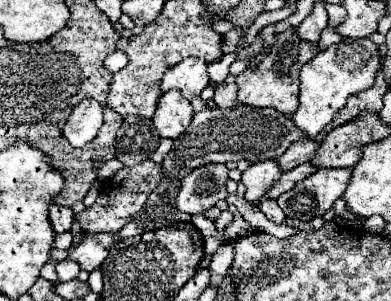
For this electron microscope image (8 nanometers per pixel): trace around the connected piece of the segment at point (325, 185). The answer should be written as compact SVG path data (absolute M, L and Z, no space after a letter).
M320 168L304 178L304 182L298 182L292 190L284 192L278 198L278 204L288 218L310 222L330 210L344 194L350 172L350 168Z

